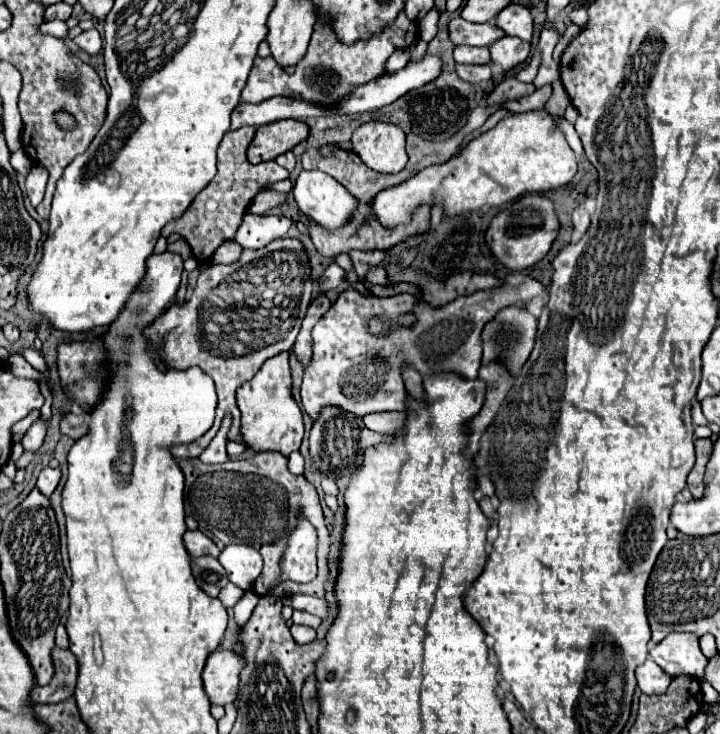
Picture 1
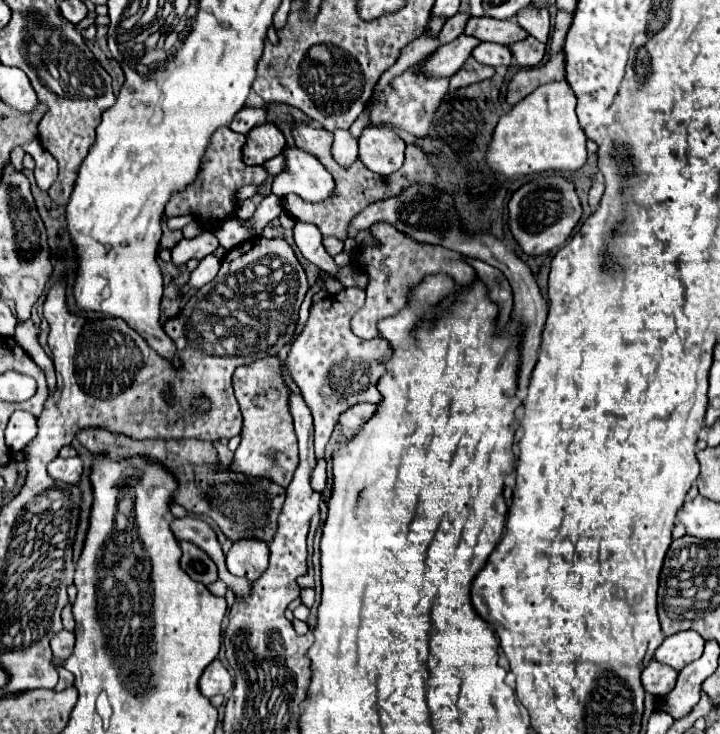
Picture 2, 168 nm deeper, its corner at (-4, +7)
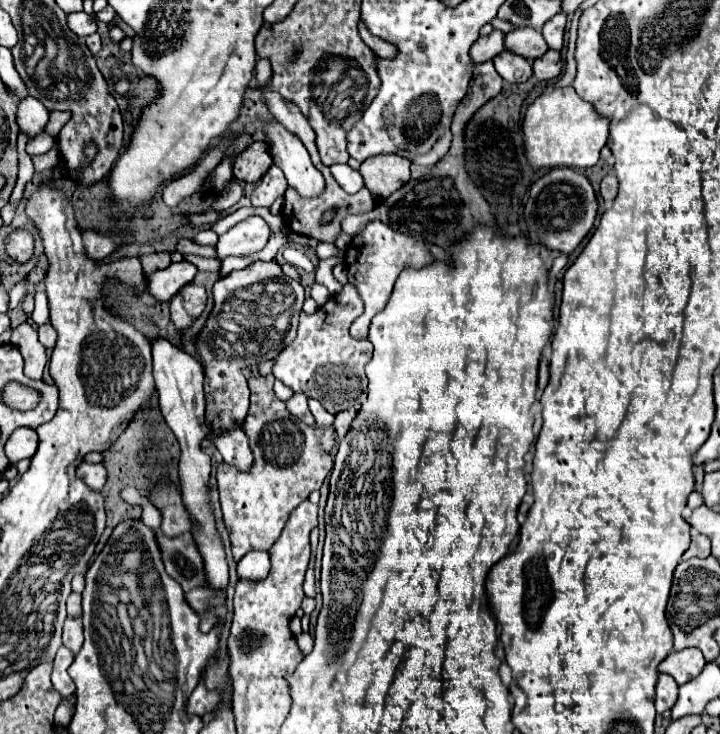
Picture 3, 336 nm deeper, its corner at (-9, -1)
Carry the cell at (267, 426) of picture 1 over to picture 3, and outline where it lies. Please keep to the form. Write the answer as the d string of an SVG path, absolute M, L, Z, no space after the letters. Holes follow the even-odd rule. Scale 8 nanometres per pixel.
M273 374L249 378L251 406L241 430L247 434L253 452L251 468L245 472L227 462L217 466L223 522L229 532L235 562L251 550L269 550L279 538L291 510L307 500L313 490L319 490L333 470L333 460L329 456L335 446L333 426L323 427L316 423L308 426L291 416L285 402L275 396L273 382Z

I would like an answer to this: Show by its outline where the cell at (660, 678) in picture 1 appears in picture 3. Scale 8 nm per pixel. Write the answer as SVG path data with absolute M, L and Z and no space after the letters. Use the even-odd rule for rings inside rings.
M659 674L659 682L657 682L657 696L655 696L655 706L657 706L657 714L663 714L665 710L671 710L673 704L677 702L677 682L671 676Z

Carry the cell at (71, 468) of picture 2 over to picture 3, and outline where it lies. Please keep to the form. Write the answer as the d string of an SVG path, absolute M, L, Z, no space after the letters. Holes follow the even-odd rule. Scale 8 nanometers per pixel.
M83 462L79 466L79 478L83 478L83 482L91 488L91 490L101 490L103 484L107 482L107 470L103 464L89 464Z

